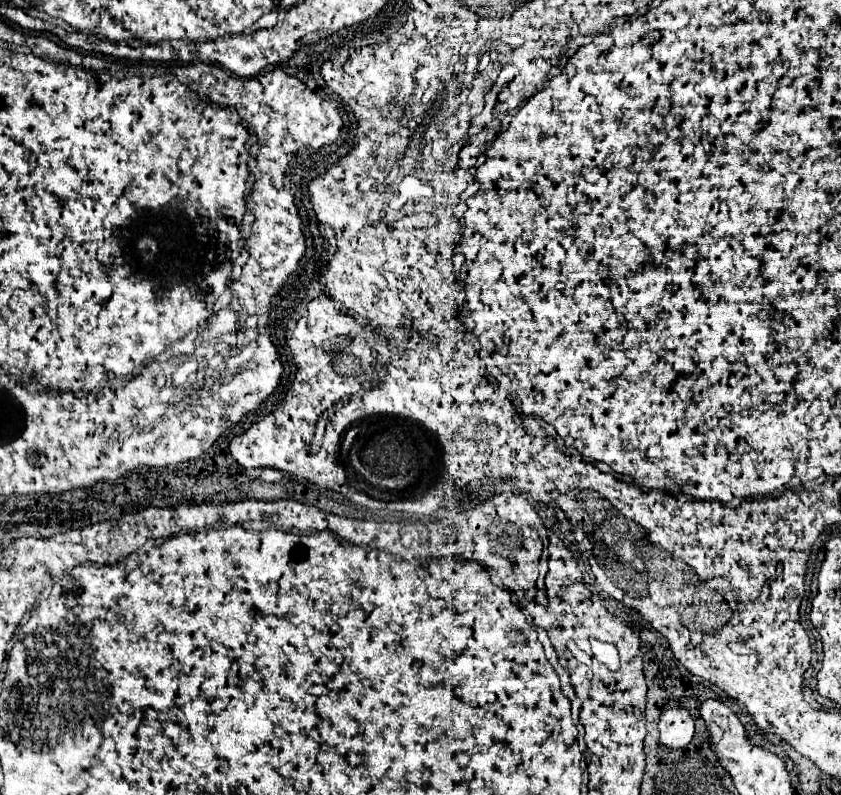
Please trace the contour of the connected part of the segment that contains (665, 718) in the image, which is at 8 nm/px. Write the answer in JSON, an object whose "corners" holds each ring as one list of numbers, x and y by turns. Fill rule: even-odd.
{"corners":[[677,706,669,708,659,718,659,742,673,750,685,750,687,744,693,740,695,726,689,710]]}

